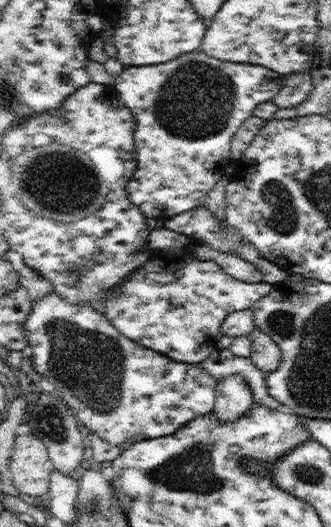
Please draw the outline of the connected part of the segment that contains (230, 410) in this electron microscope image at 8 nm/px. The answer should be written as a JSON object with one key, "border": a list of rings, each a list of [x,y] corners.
{"border":[[[226,376],[217,382],[217,397],[212,413],[221,424],[236,421],[252,407],[252,395],[244,376]]]}

